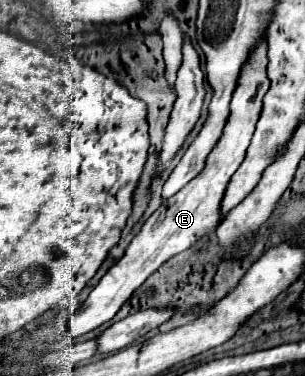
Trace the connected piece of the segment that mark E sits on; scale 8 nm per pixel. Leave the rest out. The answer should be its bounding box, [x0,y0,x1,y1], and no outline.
[67,41,269,337]

